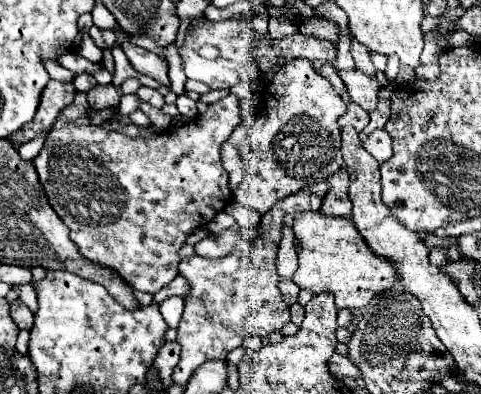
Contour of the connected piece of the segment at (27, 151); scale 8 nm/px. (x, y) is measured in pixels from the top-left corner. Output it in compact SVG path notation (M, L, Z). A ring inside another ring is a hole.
M52 126L44 128L44 132L42 132L42 134L38 134L34 140L30 140L30 142L26 142L26 144L18 146L18 152L20 152L20 156L22 156L24 160L32 160L32 158L38 154L38 150L42 150L42 144L44 144L44 140L46 140L46 136L48 136L50 128L52 128Z

